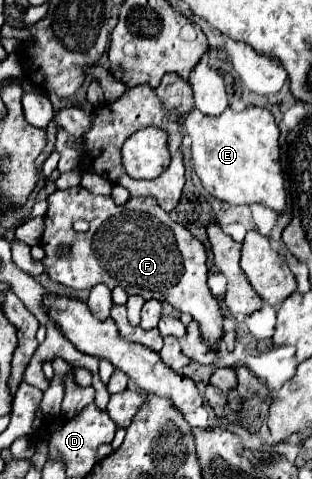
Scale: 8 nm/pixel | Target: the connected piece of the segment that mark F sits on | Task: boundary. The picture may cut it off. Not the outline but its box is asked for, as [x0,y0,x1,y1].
[41,185,223,347]

